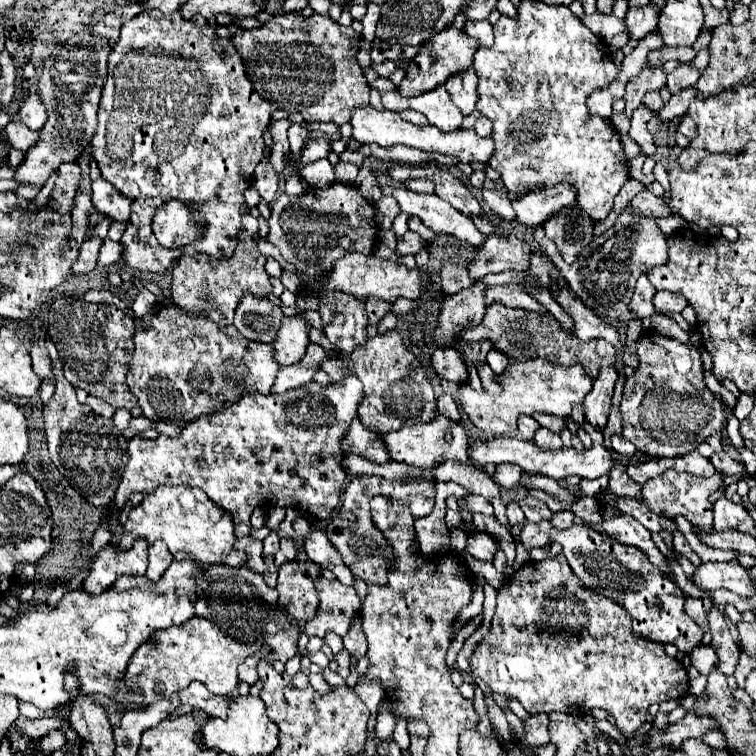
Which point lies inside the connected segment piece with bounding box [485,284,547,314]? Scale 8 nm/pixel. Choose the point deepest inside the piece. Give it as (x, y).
(512, 295)

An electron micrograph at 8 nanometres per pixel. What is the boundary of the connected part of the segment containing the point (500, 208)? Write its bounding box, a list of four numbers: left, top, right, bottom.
[483,180,515,220]

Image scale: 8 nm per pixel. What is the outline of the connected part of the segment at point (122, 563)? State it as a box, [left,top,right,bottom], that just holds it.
[83,540,147,594]

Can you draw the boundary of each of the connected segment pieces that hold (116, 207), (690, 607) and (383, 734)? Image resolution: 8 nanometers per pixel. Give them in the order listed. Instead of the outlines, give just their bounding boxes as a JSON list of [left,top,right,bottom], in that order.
[[91,178,131,222],[685,596,713,632],[377,710,397,740]]

